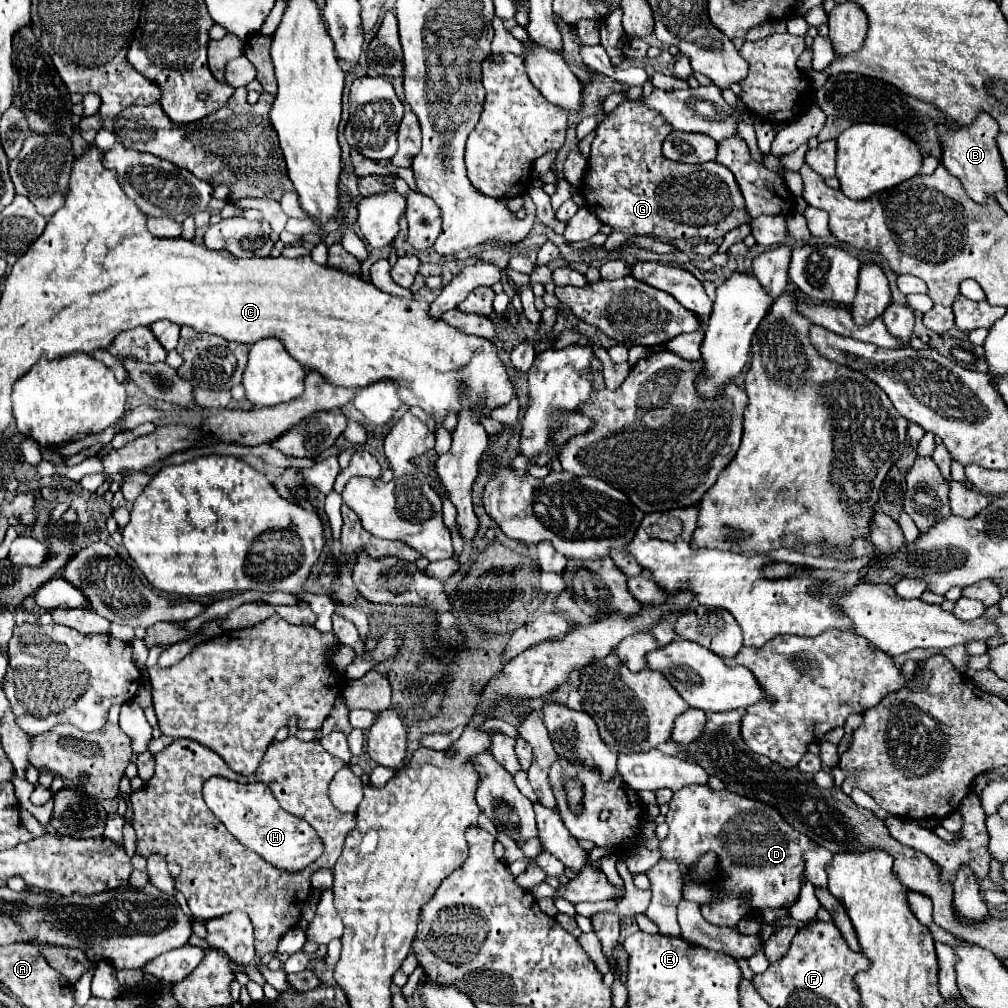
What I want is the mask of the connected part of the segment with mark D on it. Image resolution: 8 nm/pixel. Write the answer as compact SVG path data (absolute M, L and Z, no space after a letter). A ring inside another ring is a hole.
M697 784L673 794L665 822L669 824L669 836L659 844L661 860L693 868L703 854L713 852L717 856L719 876L709 882L717 900L701 906L701 914L709 924L733 928L753 912L787 908L799 898L801 880L805 878L803 856L817 844L807 834L797 832L775 806L729 790L713 790L709 784Z

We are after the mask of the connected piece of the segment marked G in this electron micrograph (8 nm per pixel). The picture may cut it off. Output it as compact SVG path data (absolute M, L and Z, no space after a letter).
M629 100L605 114L597 126L581 194L587 196L589 210L613 228L605 242L607 250L623 248L635 236L723 238L729 230L749 222L731 170L719 162L691 166L663 156L663 140L672 130L661 114Z

